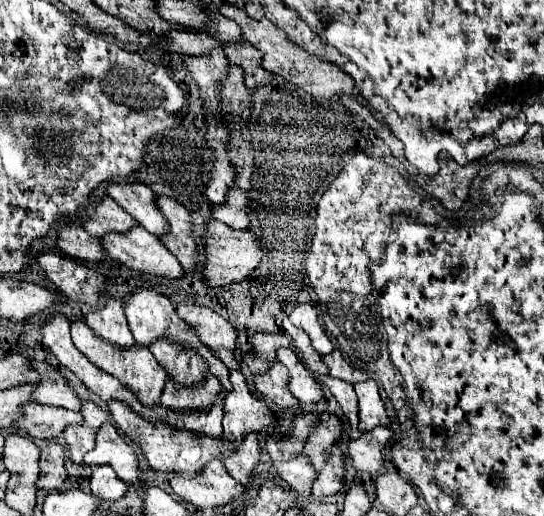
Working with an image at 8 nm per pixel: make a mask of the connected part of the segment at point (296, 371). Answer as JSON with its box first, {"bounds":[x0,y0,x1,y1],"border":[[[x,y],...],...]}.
{"bounds":[276,347,322,403],"border":[[[280,347],[276,351],[276,359],[286,365],[290,371],[288,389],[300,403],[316,403],[322,397],[320,383],[312,377],[312,373],[302,365],[302,361],[296,357],[296,353],[290,347]]]}

